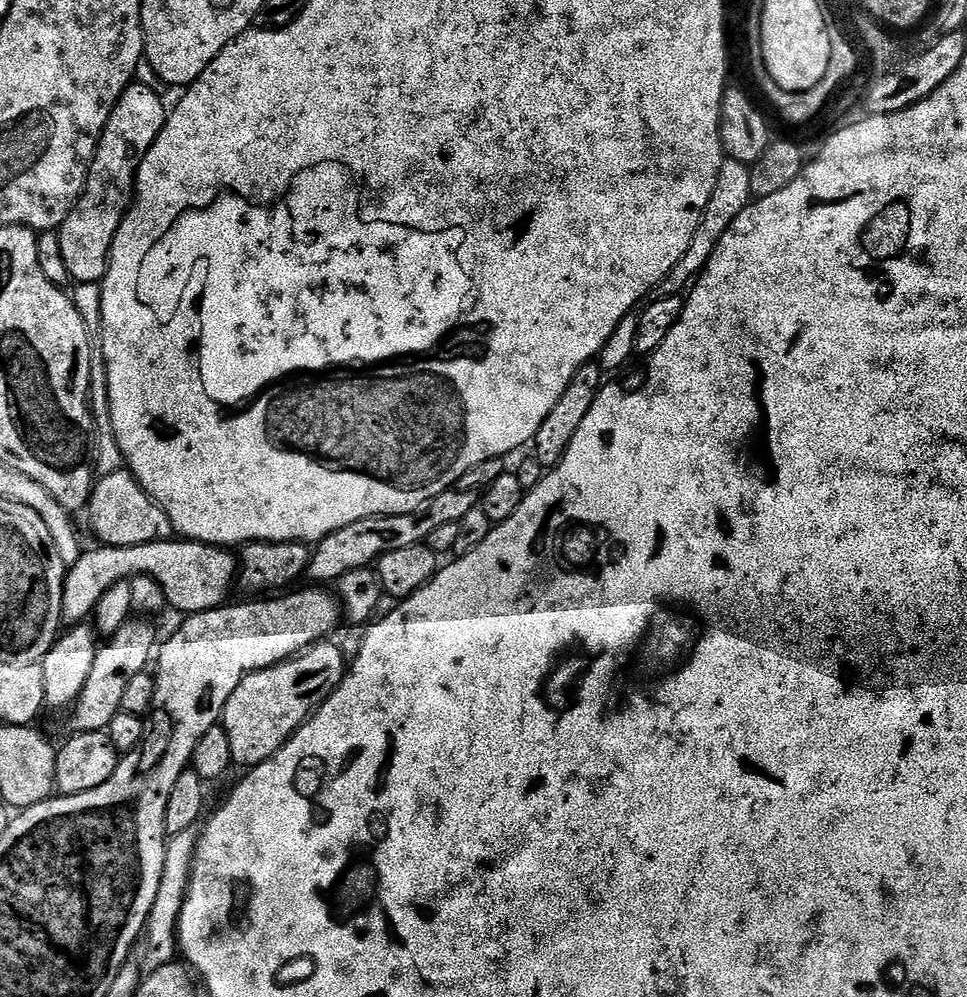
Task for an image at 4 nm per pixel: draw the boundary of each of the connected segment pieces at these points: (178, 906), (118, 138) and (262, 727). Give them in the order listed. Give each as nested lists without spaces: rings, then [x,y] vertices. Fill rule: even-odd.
[[[191,831],[178,834],[167,841],[158,898],[154,898],[154,906],[150,910],[148,922],[144,925],[142,939],[138,944],[138,952],[140,948],[138,963],[145,973],[158,970],[177,959],[180,911],[184,905],[184,895],[188,893],[188,878],[192,874],[192,860],[196,856],[197,839],[197,833]]]
[[[133,82],[128,85],[122,98],[118,98],[110,114],[104,133],[100,135],[100,145],[96,147],[96,157],[92,159],[84,192],[58,229],[62,246],[62,262],[66,262],[69,277],[76,284],[100,284],[104,275],[108,273],[108,255],[112,252],[116,231],[120,229],[120,223],[124,220],[130,201],[133,199],[136,171],[140,168],[150,146],[154,146],[165,122],[168,121],[169,109],[164,108],[164,101],[166,100],[163,95],[155,93],[148,86]]]
[[[317,642],[312,647],[275,664],[273,668],[263,668],[257,672],[250,672],[242,678],[242,682],[230,694],[224,707],[222,727],[226,738],[230,740],[230,754],[233,765],[241,764],[244,770],[251,770],[266,762],[275,752],[293,736],[309,716],[324,703],[326,697],[342,682],[346,671],[344,649],[339,643]]]

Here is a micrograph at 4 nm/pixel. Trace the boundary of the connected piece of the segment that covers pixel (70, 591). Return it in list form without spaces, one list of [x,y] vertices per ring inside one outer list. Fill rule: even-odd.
[[[183,538],[121,548],[96,546],[93,552],[81,551],[77,561],[64,573],[64,593],[60,606],[63,619],[72,626],[87,621],[110,586],[123,584],[133,576],[149,576],[158,582],[169,609],[177,608],[183,614],[211,612],[213,608],[229,603],[232,584],[234,588],[238,580],[237,557],[228,552],[231,551],[224,546],[199,544],[196,540]]]

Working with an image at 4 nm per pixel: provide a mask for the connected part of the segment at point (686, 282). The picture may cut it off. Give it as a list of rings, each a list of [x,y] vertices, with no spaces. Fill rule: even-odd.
[[[725,159],[718,174],[718,182],[714,186],[714,194],[710,194],[710,202],[706,206],[702,222],[690,242],[690,250],[686,250],[686,254],[682,254],[678,266],[674,266],[668,277],[660,284],[659,295],[679,296],[695,281],[696,277],[704,271],[706,262],[710,262],[710,254],[714,254],[714,246],[718,246],[722,234],[726,234],[726,230],[730,230],[730,222],[734,222],[734,218],[738,218],[738,214],[742,214],[742,210],[746,210],[746,206],[752,203],[753,199],[750,190],[749,165],[737,160]]]

